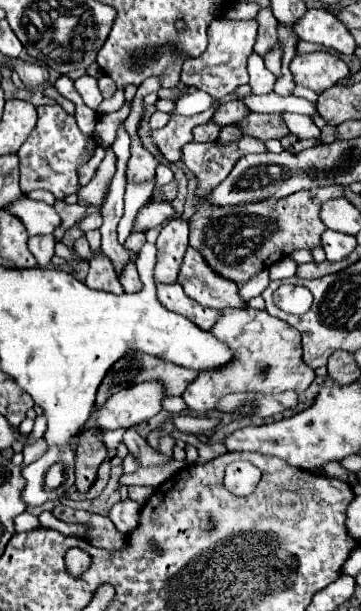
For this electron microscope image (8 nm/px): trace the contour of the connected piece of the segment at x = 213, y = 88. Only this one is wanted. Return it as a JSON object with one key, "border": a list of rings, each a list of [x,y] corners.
{"border":[[[219,16],[217,20],[213,20],[207,28],[209,46],[201,56],[189,58],[187,62],[183,62],[181,84],[197,86],[199,90],[205,90],[207,94],[211,94],[213,98],[223,98],[223,96],[231,94],[237,86],[247,84],[249,82],[247,56],[253,52],[253,44],[257,38],[257,26],[259,24],[255,18],[253,20],[235,20],[235,18]]]}

